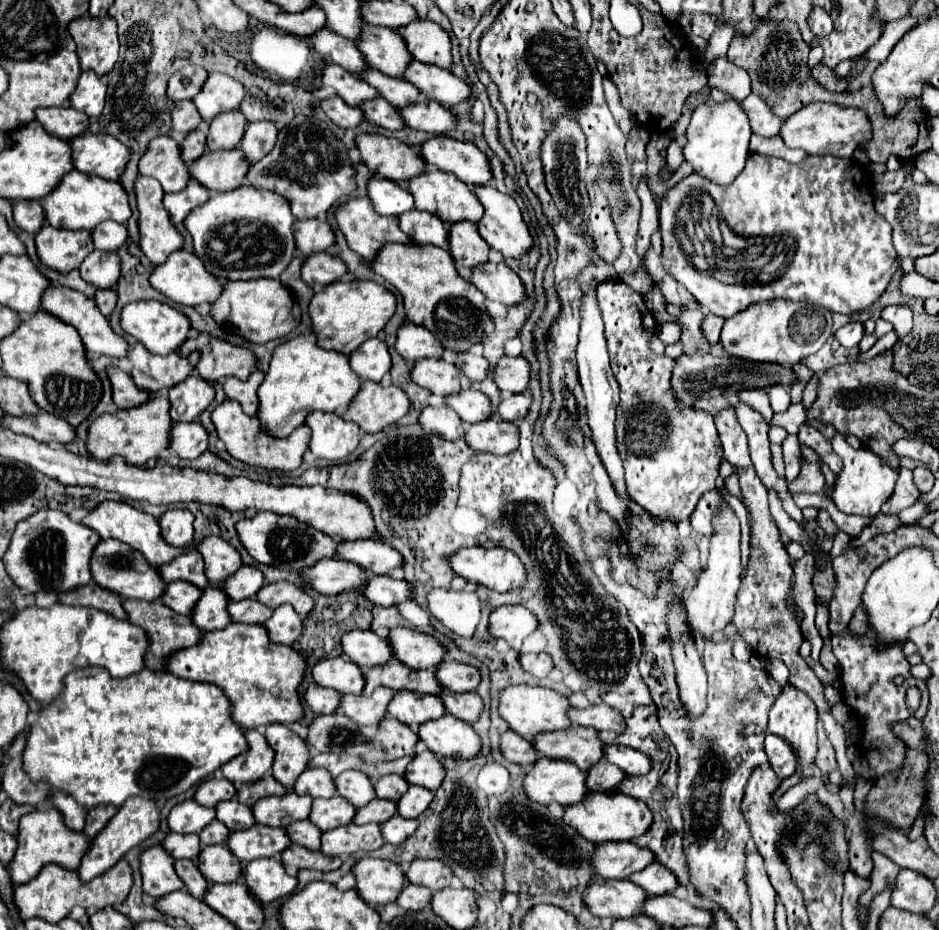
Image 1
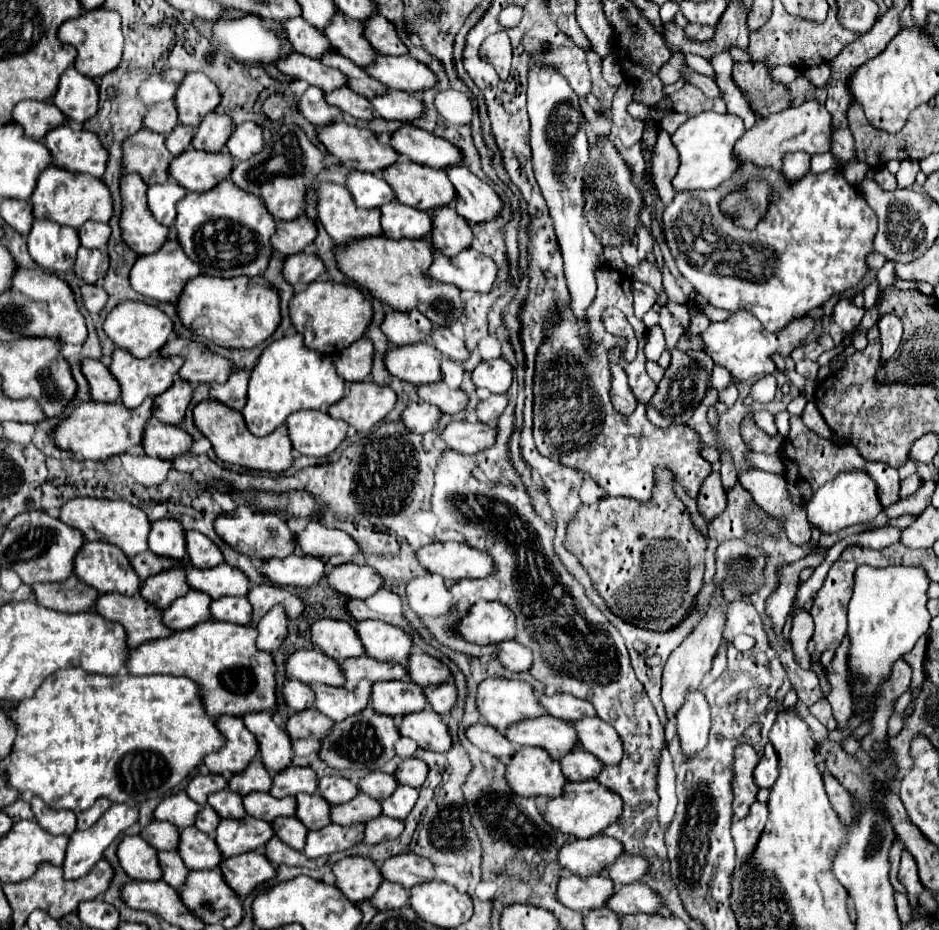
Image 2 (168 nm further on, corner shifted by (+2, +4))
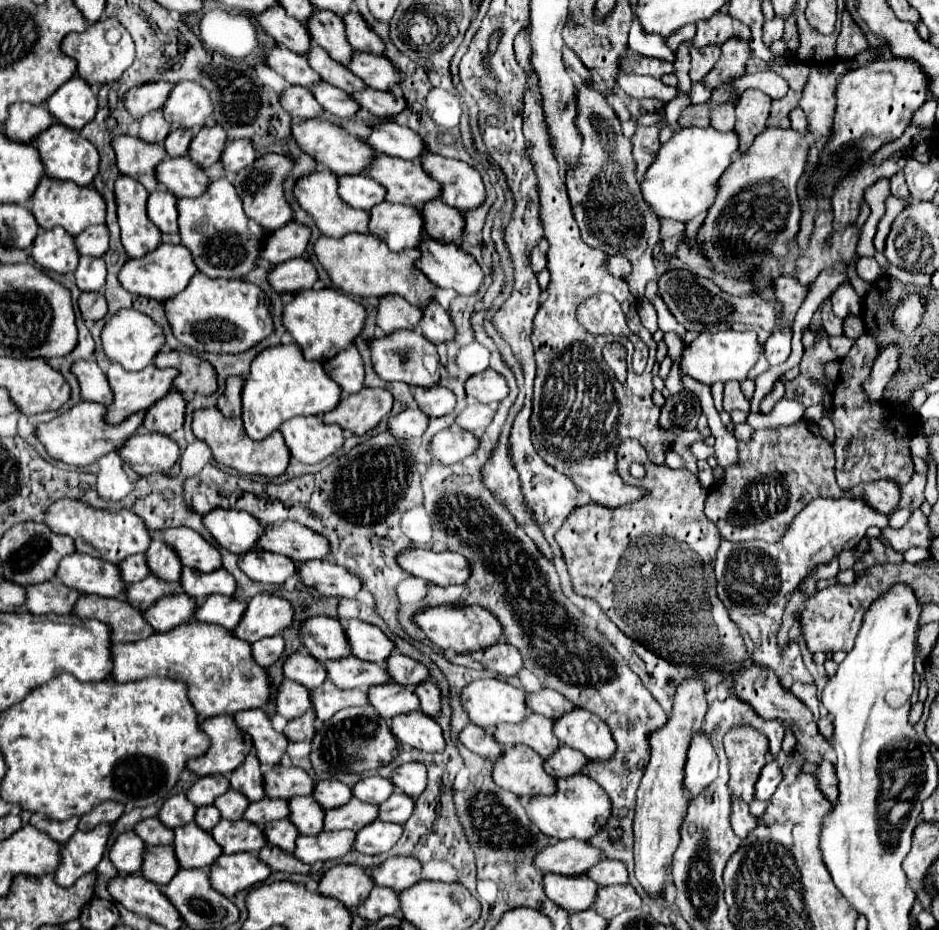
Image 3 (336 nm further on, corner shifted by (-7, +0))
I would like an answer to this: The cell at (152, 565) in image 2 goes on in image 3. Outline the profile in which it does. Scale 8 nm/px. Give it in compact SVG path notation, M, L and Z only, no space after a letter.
M133 554L129 556L127 560L123 560L119 564L119 570L121 570L121 576L127 584L133 584L133 582L139 582L143 578L147 578L151 572L147 572L147 558L145 554Z

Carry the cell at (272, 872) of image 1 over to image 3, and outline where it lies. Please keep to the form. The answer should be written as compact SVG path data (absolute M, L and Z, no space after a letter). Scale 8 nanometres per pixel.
M223 854L211 866L211 884L217 892L233 898L237 892L265 882L271 870L255 854Z

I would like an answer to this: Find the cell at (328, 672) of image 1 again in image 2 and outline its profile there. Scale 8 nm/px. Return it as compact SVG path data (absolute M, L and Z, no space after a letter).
M296 650L286 658L286 674L304 684L322 682L328 686L342 686L342 670L336 660L322 656L318 650Z

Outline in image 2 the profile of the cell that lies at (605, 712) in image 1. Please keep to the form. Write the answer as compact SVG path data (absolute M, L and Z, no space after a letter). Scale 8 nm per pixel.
M554 694L554 696L538 696L538 702L550 712L550 716L560 720L578 720L578 716L594 716L594 706L586 700L580 700L570 694Z

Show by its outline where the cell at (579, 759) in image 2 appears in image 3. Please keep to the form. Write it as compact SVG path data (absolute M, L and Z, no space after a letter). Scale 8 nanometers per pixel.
M563 746L549 760L545 760L545 770L555 778L565 778L581 774L587 762L589 760L587 756L583 756L583 752L575 752L575 748Z

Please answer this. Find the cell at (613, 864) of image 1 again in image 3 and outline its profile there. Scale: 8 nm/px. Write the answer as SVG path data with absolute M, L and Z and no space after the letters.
M563 840L547 846L535 856L535 866L543 872L555 872L563 876L579 876L589 868L605 860L599 848L581 840Z

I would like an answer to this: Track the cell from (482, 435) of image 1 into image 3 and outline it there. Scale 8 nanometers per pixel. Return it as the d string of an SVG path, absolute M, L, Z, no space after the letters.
M459 426L447 428L433 436L431 452L443 464L455 464L479 448L479 438Z

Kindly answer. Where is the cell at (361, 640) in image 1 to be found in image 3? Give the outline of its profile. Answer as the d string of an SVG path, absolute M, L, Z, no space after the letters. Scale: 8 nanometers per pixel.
M313 616L301 624L299 636L303 640L303 646L319 662L339 660L351 654L347 634L343 632L343 626L337 618Z

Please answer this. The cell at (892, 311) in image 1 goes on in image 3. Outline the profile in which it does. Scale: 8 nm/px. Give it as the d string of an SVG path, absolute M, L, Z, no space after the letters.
M891 344L879 352L871 370L871 378L865 382L865 392L869 394L869 398L881 400L883 388L899 370L899 352L899 344Z

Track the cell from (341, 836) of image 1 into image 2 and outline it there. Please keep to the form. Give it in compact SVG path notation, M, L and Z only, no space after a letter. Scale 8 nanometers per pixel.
M328 824L318 832L308 832L304 854L308 858L318 858L318 856L330 856L334 852L344 852L352 844L358 844L362 836L364 836L364 824L350 824L350 826Z

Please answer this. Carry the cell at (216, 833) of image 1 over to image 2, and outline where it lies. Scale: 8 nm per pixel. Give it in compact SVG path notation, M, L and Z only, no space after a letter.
M206 804L206 806L202 808L202 812L196 814L196 824L194 824L194 826L196 826L198 830L214 836L214 828L218 826L218 820L220 820L220 816Z

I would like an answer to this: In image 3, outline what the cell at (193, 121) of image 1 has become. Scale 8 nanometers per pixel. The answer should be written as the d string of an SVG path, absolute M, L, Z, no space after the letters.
M161 110L149 112L147 116L143 116L139 120L139 138L145 142L153 142L153 144L161 144L167 134L169 134L171 126L167 124L165 116Z

